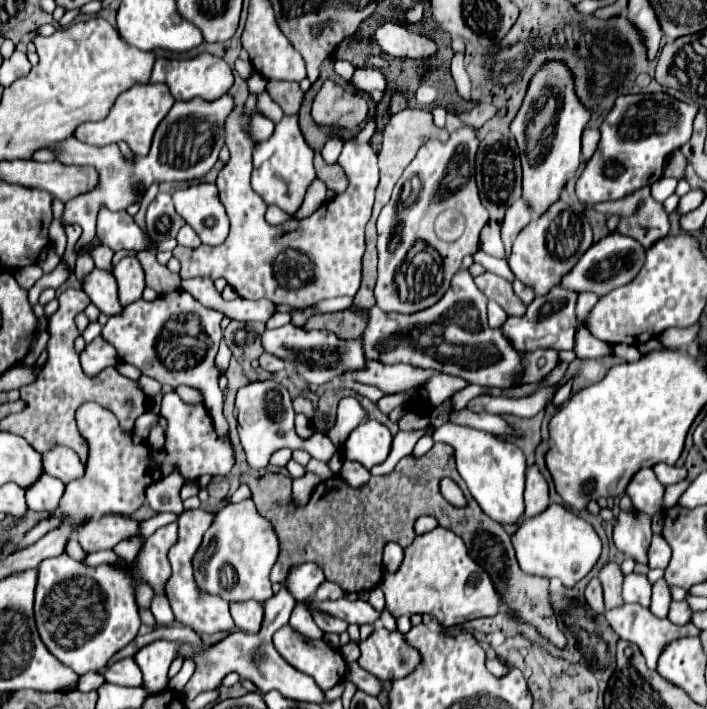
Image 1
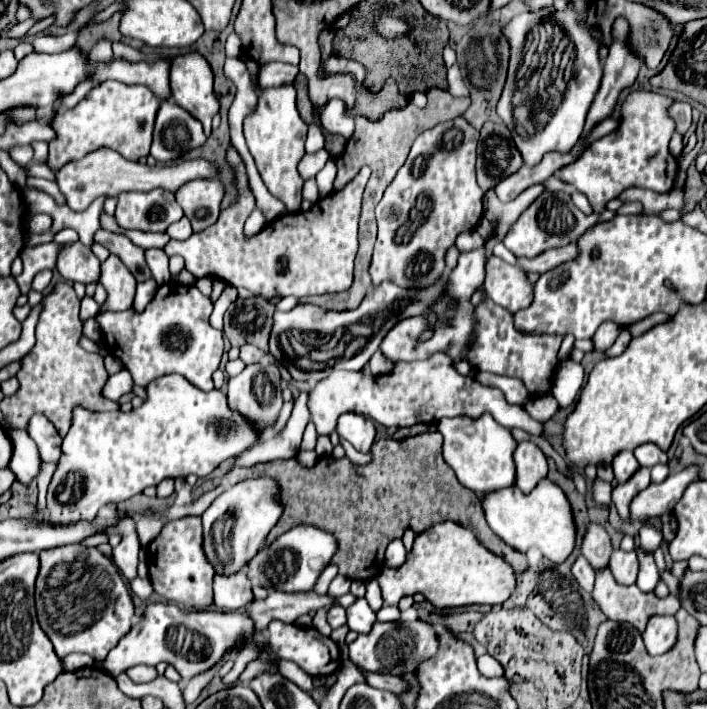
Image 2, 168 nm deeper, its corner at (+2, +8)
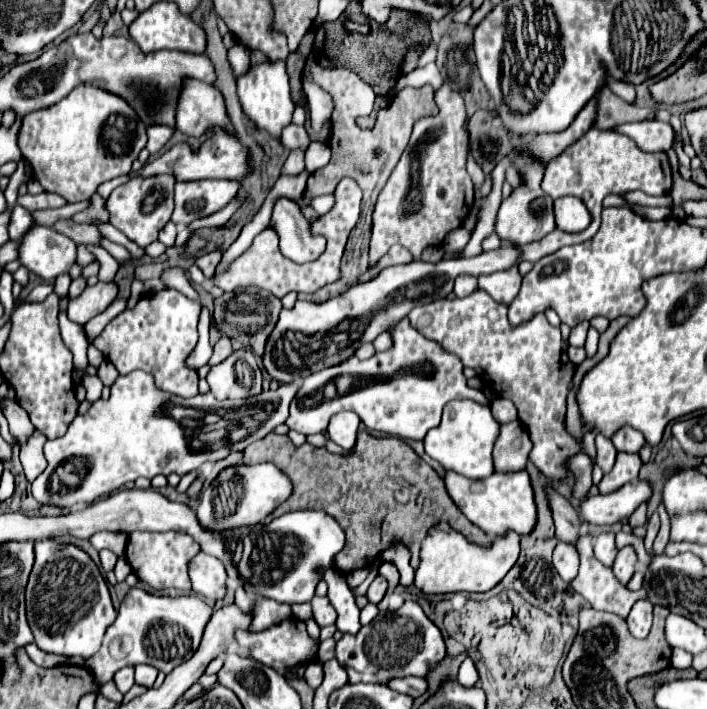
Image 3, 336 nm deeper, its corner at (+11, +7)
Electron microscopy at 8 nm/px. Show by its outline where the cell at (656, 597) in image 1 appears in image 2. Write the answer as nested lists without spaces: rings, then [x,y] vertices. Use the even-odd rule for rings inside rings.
[[[637,549],[639,553],[639,559],[641,559],[641,567],[639,567],[639,577],[637,577],[637,587],[643,591],[643,593],[651,593],[655,591],[657,583],[659,583],[659,571],[657,571],[657,565],[653,561],[651,555],[645,555],[641,549]]]

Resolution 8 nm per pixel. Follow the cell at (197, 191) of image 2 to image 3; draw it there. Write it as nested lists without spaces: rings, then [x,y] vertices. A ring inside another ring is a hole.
[[[190,180],[176,184],[174,224],[190,224],[196,218],[222,210],[240,190],[238,180]]]

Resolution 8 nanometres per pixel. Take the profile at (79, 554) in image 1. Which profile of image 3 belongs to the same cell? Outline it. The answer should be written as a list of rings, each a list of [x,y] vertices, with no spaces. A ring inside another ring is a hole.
[[[118,530],[118,532],[98,532],[98,534],[94,534],[92,538],[90,538],[90,542],[92,542],[92,546],[96,548],[96,550],[112,550],[114,554],[118,554],[118,556],[125,555],[125,546],[126,546],[126,532],[122,532],[122,530]]]

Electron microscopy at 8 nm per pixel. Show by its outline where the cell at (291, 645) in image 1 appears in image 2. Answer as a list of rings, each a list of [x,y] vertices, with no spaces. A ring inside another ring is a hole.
[[[271,621],[269,623],[269,645],[277,653],[277,657],[297,663],[311,677],[327,677],[335,673],[341,665],[337,643],[331,637],[323,637],[315,627],[297,627],[293,623]]]

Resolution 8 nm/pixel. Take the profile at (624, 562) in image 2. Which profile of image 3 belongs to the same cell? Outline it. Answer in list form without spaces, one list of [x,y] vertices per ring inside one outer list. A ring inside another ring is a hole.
[[[602,532],[596,536],[594,542],[594,556],[606,564],[612,566],[612,556],[616,556],[616,546],[614,546],[614,532]]]

